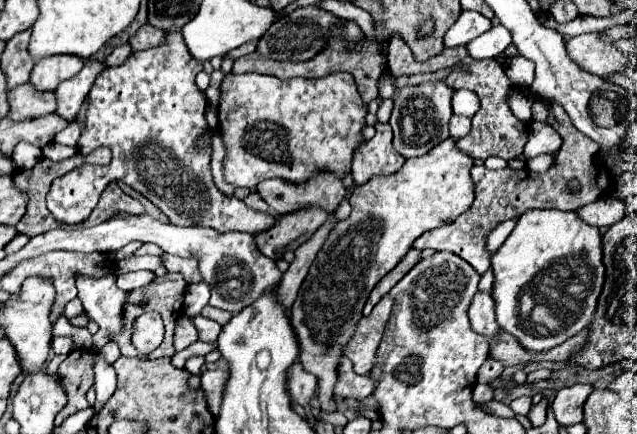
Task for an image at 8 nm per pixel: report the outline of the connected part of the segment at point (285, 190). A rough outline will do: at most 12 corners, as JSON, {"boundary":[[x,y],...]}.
{"boundary":[[333,173],[303,185],[263,181],[257,193],[275,215],[321,207],[333,213],[347,197]]}

